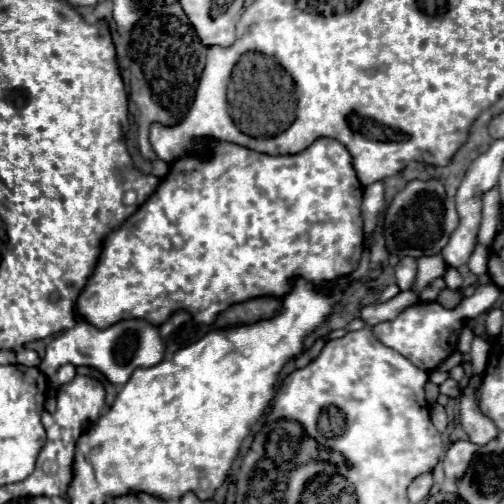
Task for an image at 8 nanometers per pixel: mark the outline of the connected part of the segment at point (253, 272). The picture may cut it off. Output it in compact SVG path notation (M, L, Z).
M202 138L202 150L196 150L194 154L188 154L188 156L182 156L182 158L174 160L170 164L170 174L160 182L160 186L146 200L146 204L134 216L130 216L126 220L126 224L122 224L122 228L116 228L116 230L112 230L106 236L104 246L102 246L102 254L100 254L100 260L98 260L98 266L96 266L94 274L90 276L86 288L82 290L82 294L80 294L78 302L76 302L76 310L78 310L78 314L86 322L94 324L96 328L108 328L108 326L112 326L118 320L144 318L144 320L160 326L174 312L188 310L198 324L212 326L216 322L216 316L222 310L230 308L232 304L240 304L244 300L252 300L252 296L276 296L276 298L284 298L294 288L296 278L304 278L316 290L326 292L340 278L350 276L358 268L358 262L360 262L362 250L364 250L362 216L360 216L360 206L362 206L362 194L364 192L362 192L360 180L356 178L352 156L344 148L344 144L340 144L334 138L318 138L308 150L304 150L300 154L268 156L268 154L260 154L260 152L242 148L238 144L220 142L220 140L214 140L214 138Z

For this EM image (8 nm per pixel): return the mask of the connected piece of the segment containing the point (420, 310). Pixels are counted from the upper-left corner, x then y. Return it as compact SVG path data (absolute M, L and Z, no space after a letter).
M488 284L488 286L480 286L476 290L474 296L464 298L456 308L448 310L438 302L422 302L418 300L416 304L408 306L406 310L400 312L398 318L394 318L392 322L382 322L372 326L374 336L386 344L388 348L394 348L396 352L400 352L402 356L406 356L412 364L416 364L420 370L424 372L432 372L436 370L452 352L456 352L458 346L458 336L460 330L464 328L464 322L470 318L480 316L482 312L486 312L488 308L492 308L492 304L496 302L500 294L500 288L496 284Z

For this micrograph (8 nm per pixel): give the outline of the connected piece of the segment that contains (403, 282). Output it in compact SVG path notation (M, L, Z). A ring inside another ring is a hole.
M404 256L398 264L396 264L396 284L400 290L410 290L416 278L416 258L412 256Z

